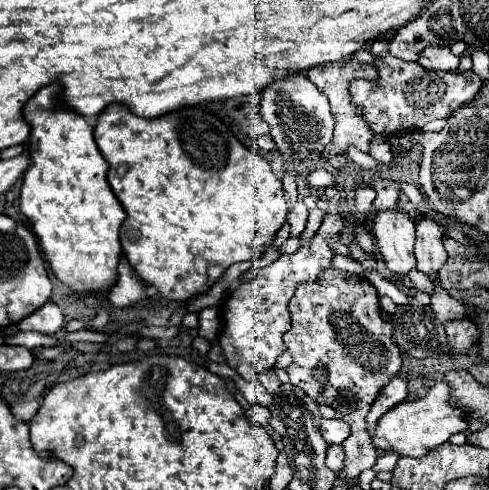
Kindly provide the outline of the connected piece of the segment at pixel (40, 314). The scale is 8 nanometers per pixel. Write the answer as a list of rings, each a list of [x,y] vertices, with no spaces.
[[[48,302],[44,304],[40,310],[36,310],[34,314],[25,317],[18,323],[19,330],[22,331],[33,331],[42,334],[54,334],[62,328],[62,312],[56,304]]]

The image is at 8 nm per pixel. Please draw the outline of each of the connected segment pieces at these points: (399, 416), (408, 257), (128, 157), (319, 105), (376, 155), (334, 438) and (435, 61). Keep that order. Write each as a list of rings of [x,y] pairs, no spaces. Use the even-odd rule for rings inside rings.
[[[436,382],[426,396],[402,402],[398,404],[398,408],[392,408],[388,414],[384,414],[378,420],[372,442],[376,448],[382,448],[386,452],[394,450],[402,456],[418,458],[428,454],[436,446],[448,442],[452,434],[464,432],[466,428],[468,428],[466,410],[462,410],[456,402],[452,402],[452,388],[446,382]]]
[[[396,202],[396,210],[384,210],[376,214],[372,234],[378,244],[378,252],[386,268],[398,276],[406,278],[408,272],[416,266],[414,258],[414,222],[410,216],[400,210],[402,202]]]
[[[112,104],[108,112],[98,116],[94,138],[110,164],[108,182],[112,192],[128,214],[120,228],[124,256],[136,276],[146,286],[154,286],[166,300],[185,302],[200,296],[232,264],[260,258],[286,222],[286,196],[270,164],[246,150],[224,122],[200,108],[184,108],[148,120],[136,118],[124,104]]]
[[[294,74],[286,80],[274,82],[262,92],[262,116],[272,128],[270,136],[282,154],[284,170],[292,176],[312,172],[322,158],[324,146],[332,140],[334,130],[334,118],[326,96],[318,92],[304,74]]]
[[[374,136],[370,151],[368,152],[374,160],[378,162],[390,162],[392,160],[392,152],[390,152],[390,142],[385,136]]]
[[[322,418],[320,434],[328,444],[342,444],[350,436],[350,428],[344,420],[338,420],[338,418],[326,420],[326,418]]]
[[[432,44],[428,46],[426,50],[420,52],[420,64],[428,70],[442,70],[442,72],[454,72],[458,68],[458,62],[460,58],[454,56],[450,52],[448,46],[438,46],[438,44]]]

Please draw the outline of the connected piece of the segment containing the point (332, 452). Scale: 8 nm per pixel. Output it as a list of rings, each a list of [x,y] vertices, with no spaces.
[[[330,446],[330,448],[328,448],[326,464],[328,464],[334,472],[340,472],[340,468],[344,468],[344,448],[342,448],[342,446]]]

